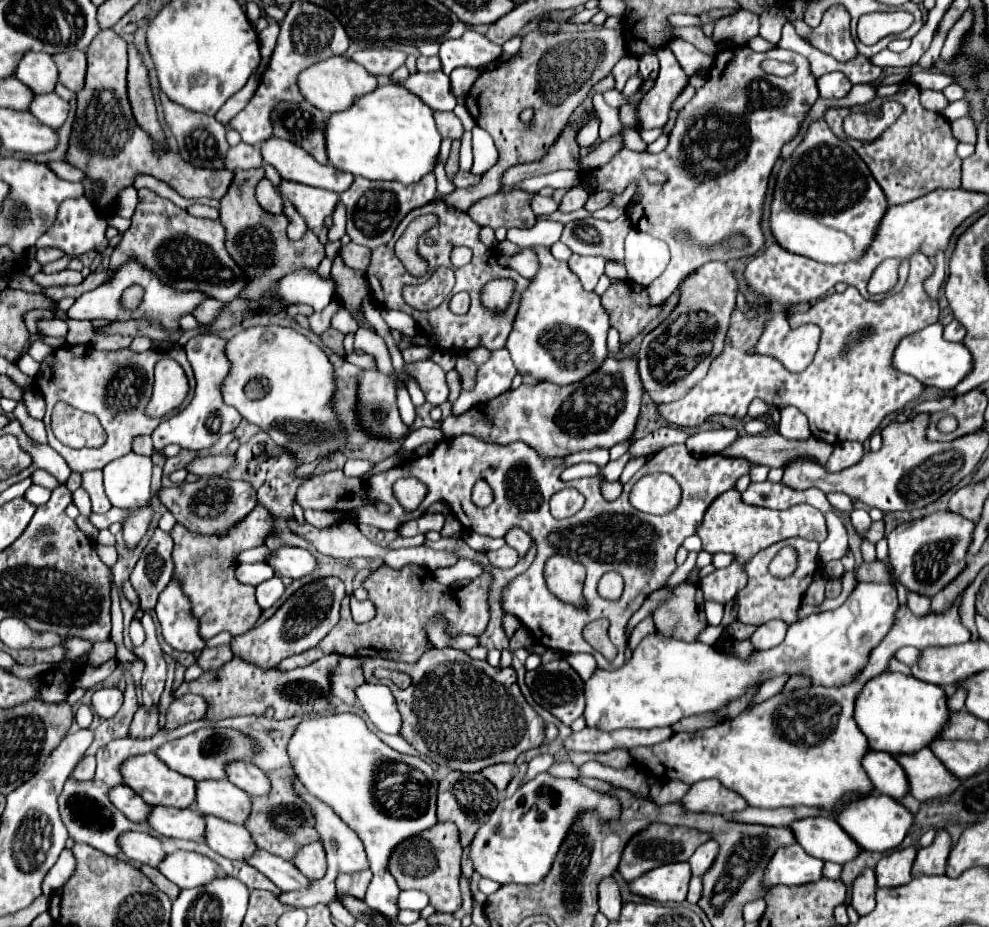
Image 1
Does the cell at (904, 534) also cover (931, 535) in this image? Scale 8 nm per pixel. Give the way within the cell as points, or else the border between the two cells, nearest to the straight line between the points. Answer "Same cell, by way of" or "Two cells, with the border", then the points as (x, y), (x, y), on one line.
Same cell, by way of (919, 538)

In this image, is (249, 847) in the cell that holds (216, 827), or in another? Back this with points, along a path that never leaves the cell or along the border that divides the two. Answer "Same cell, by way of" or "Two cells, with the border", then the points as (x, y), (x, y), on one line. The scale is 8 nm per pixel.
Same cell, by way of (229, 844)

